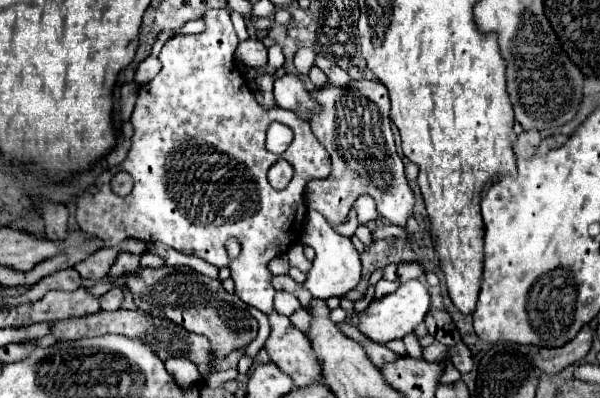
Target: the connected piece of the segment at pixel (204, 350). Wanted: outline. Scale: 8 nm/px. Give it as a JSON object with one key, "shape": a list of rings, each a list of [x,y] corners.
{"shape":[[[118,309],[118,311],[112,311],[112,313],[100,311],[100,313],[94,313],[94,315],[88,315],[88,317],[72,317],[72,319],[64,319],[64,321],[56,321],[54,331],[52,331],[52,335],[58,341],[98,337],[98,335],[108,335],[108,333],[120,333],[120,335],[126,335],[126,337],[132,337],[132,339],[142,339],[146,345],[150,345],[158,353],[158,357],[162,361],[166,361],[168,357],[186,357],[198,367],[202,379],[206,379],[212,371],[212,353],[210,353],[210,343],[206,341],[206,337],[190,333],[190,331],[182,329],[180,325],[174,325],[172,321],[152,317],[150,313],[144,313],[144,311]]]}

